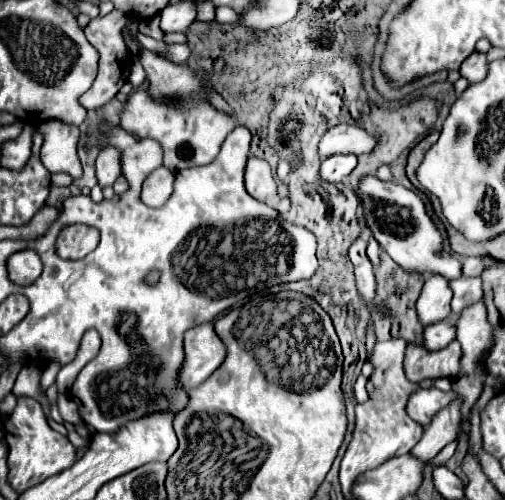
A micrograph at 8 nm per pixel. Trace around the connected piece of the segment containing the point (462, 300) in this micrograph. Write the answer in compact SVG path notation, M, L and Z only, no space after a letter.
M457 278L457 280L449 280L449 288L453 290L453 300L451 300L453 316L459 316L459 312L467 304L473 304L475 300L483 298L481 278Z

